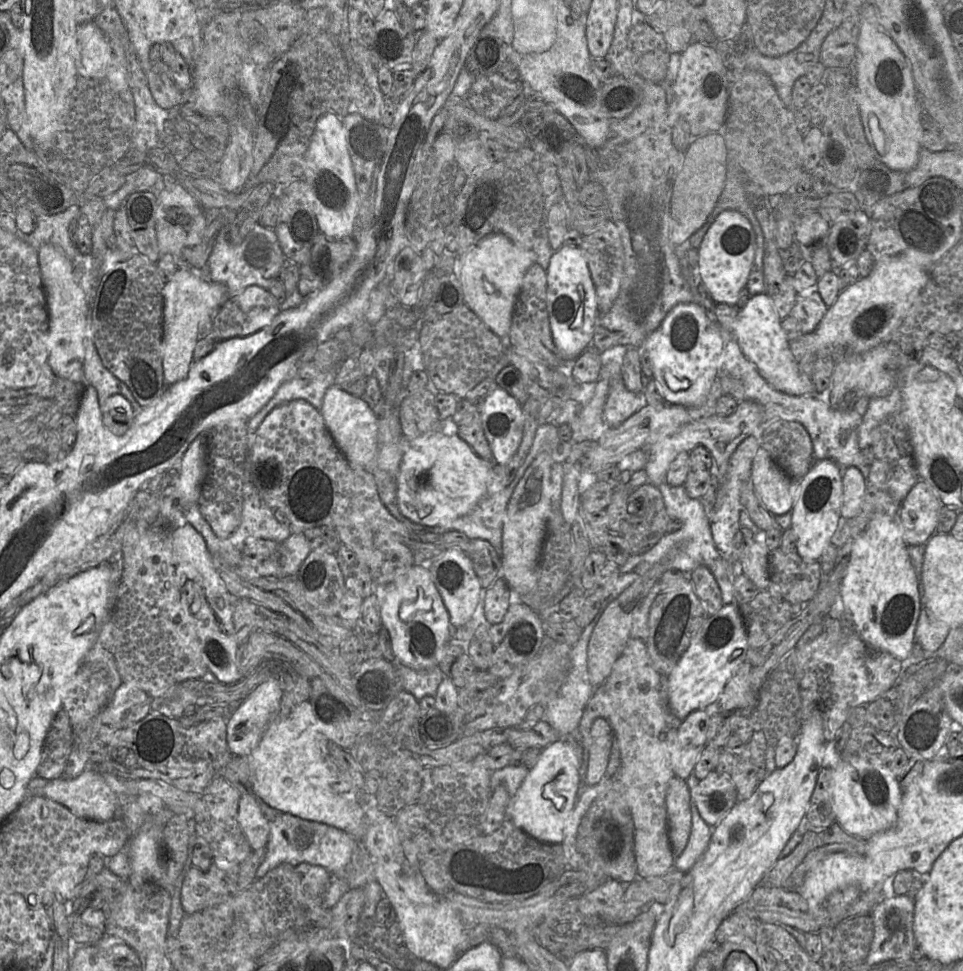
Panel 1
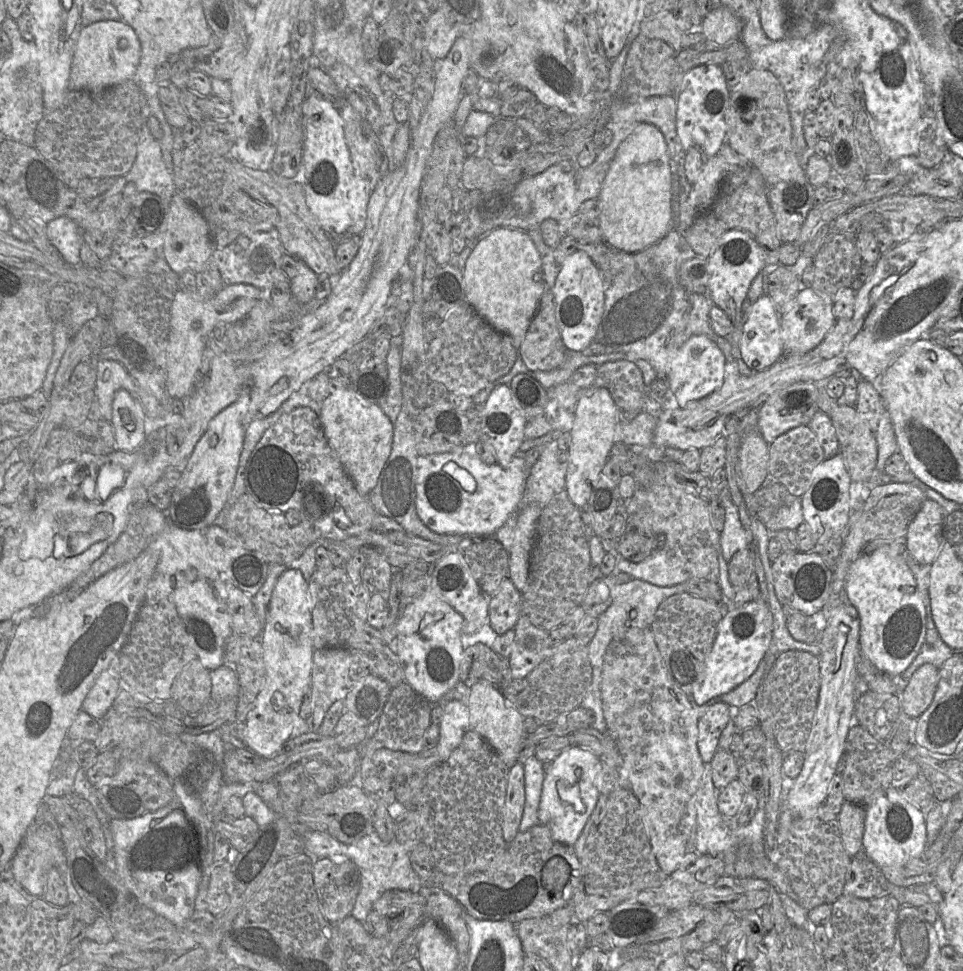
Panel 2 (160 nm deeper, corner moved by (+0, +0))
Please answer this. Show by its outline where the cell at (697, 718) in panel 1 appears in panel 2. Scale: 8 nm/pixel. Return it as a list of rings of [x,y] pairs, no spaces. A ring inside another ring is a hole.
[[[717,701],[699,718],[697,749],[703,761],[710,762],[719,749],[719,738],[733,713],[729,704]]]

